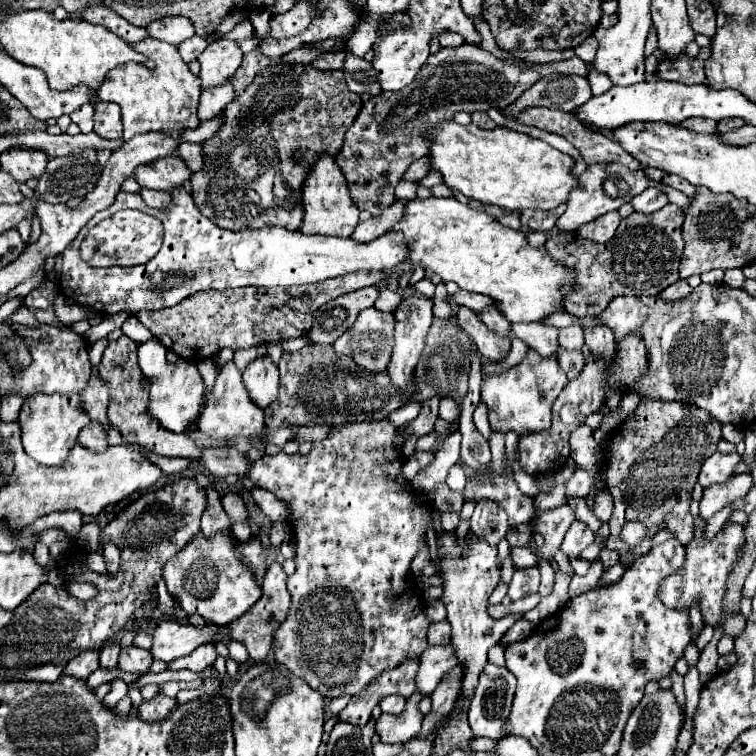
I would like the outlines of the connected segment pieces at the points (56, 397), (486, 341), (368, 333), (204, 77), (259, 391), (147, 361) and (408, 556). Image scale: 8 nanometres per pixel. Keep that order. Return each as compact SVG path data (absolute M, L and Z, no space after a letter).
M36 394L32 398L26 400L26 404L20 410L20 418L18 418L20 426L22 426L22 444L26 454L46 466L56 466L60 464L70 450L76 446L78 442L78 432L90 424L90 416L82 404L82 396L80 394L70 394L70 396L62 396L62 394Z
M458 308L458 324L462 330L466 330L480 354L492 362L502 362L508 354L510 354L510 338L504 338L504 336L498 336L494 332L490 332L482 322L480 318L476 318L476 312L474 310L468 310L468 308Z
M366 308L358 314L354 326L350 330L346 330L336 342L334 342L334 350L336 354L344 354L344 356L352 356L352 360L370 372L384 372L388 362L390 362L390 354L392 354L392 346L394 346L394 314L386 314L380 312L376 308Z
M232 40L212 42L198 58L198 62L202 66L202 70L200 70L202 88L218 86L220 82L234 76L234 72L242 64L242 56L244 56L244 52Z
M260 356L252 360L246 370L242 372L244 386L250 398L260 406L266 408L278 396L278 366L270 360L270 356Z
M156 338L140 344L138 348L138 366L146 376L156 378L156 386L152 386L150 390L150 400L148 400L148 414L160 422L160 426L164 426L170 432L186 432L190 422L194 418L198 418L200 414L200 406L202 406L202 396L204 396L204 382L202 376L196 368L194 362L178 358L174 364L170 364L166 360L166 348L160 346L160 342Z
M372 420L372 422L360 422L360 424L346 424L338 426L330 432L330 436L322 442L314 442L314 448L308 456L299 452L293 455L287 455L280 451L273 456L263 456L252 464L250 480L274 492L280 500L284 500L290 506L288 512L288 526L292 532L296 532L296 572L288 578L288 590L292 594L292 608L286 618L286 622L280 626L274 638L274 658L278 664L286 666L292 674L304 678L314 690L318 690L322 696L334 698L334 696L344 696L344 694L358 694L372 682L372 678L380 676L384 670L390 670L392 666L398 666L404 658L412 658L422 654L428 648L426 642L426 632L430 626L430 620L426 618L424 607L421 603L414 602L410 606L410 586L406 586L406 576L410 572L410 562L412 558L420 552L424 546L424 534L426 534L426 524L432 520L432 510L416 500L416 494L412 490L412 484L404 480L402 476L402 464L396 464L402 458L402 452L394 446L394 436L396 428L390 426L386 420Z

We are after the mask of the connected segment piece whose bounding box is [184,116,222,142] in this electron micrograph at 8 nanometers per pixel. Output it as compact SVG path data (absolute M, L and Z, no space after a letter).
M220 116L202 122L196 130L188 130L188 134L184 134L184 142L202 142L202 140L208 140L210 134L216 134L216 130L220 130L220 122L222 122Z

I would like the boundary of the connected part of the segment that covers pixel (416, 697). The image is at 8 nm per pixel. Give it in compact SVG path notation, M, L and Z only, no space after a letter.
M414 692L400 714L382 714L376 724L376 732L380 732L382 742L394 744L394 742L406 742L414 736L418 736L422 728L424 714L420 712L418 704L424 698L424 694Z

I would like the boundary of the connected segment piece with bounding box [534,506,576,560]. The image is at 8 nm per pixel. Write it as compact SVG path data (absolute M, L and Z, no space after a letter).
M558 506L554 510L546 510L534 520L534 532L540 532L544 536L544 546L538 548L538 556L544 560L550 560L554 552L560 548L566 530L576 520L576 514L570 506Z

